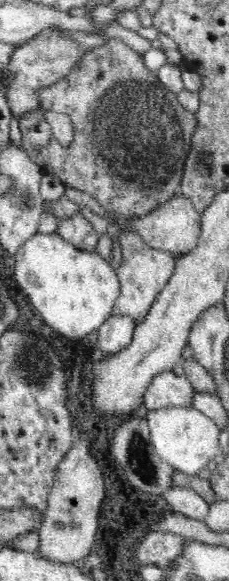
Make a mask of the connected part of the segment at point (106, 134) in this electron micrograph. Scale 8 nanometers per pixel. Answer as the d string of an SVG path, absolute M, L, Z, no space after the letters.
M112 39L108 40L105 45L92 49L90 55L86 57L86 62L82 65L82 70L74 73L66 80L60 81L60 83L56 83L56 85L42 91L42 104L44 104L44 111L52 111L69 117L71 140L67 144L62 144L52 133L51 125L48 123L48 120L46 120L44 111L38 111L38 113L28 115L26 119L22 119L19 122L22 131L23 147L25 153L30 156L38 166L50 174L56 175L65 186L85 192L86 195L90 195L98 200L98 203L100 203L102 207L108 208L110 211L115 211L118 215L136 217L146 215L149 211L156 209L160 202L171 199L179 192L180 177L182 177L182 163L184 163L184 159L186 159L187 151L190 151L188 141L195 124L194 114L184 109L175 101L175 94L166 91L166 89L156 81L154 72L150 72L144 65L142 54L134 51L124 42Z

